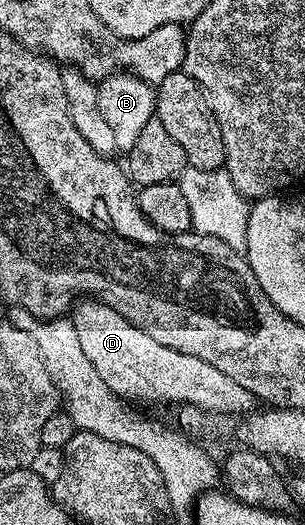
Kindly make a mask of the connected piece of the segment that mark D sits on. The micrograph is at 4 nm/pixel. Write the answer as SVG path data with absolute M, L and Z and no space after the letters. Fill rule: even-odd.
M81 298L71 309L71 319L79 336L79 346L83 346L83 354L87 354L99 378L107 382L118 398L201 408L207 413L215 412L221 418L240 417L254 411L252 394L243 390L239 382L227 378L227 374L215 370L215 366L211 366L211 362L203 362L203 358L179 354L179 350L171 350L171 346L155 342L155 338L143 334L139 326L127 322L127 318L111 310L111 306L92 298Z

